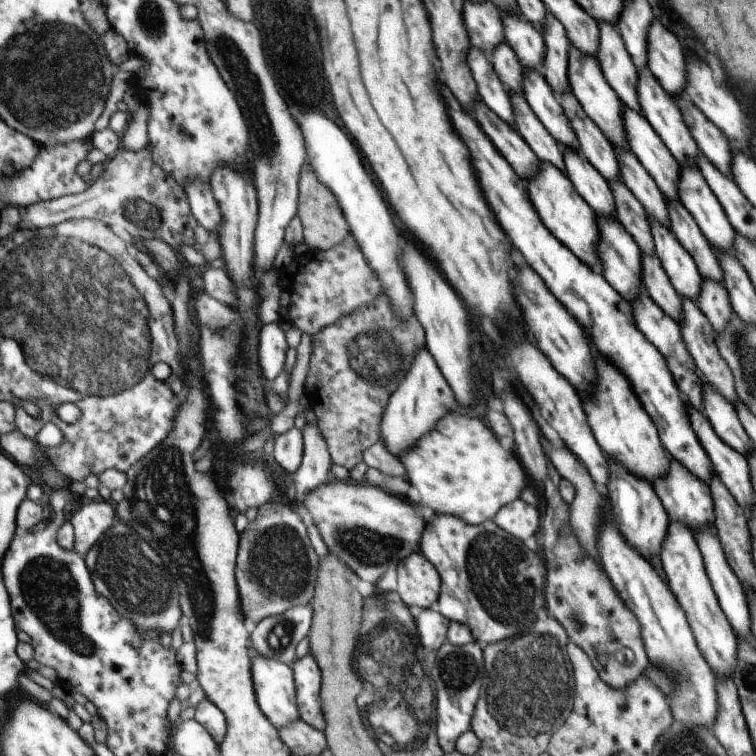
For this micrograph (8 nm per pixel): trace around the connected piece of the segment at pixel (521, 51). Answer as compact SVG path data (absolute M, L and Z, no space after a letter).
M500 12L504 42L513 50L521 68L541 71L545 46L539 30L520 14Z

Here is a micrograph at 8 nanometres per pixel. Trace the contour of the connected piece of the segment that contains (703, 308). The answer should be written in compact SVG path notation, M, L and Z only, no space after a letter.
M702 278L695 303L718 335L733 313L725 287L713 279Z

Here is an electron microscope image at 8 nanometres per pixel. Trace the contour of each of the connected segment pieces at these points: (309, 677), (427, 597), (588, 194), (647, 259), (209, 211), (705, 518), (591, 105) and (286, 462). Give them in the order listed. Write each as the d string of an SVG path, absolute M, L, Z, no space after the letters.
M311 655L295 658L291 664L294 686L297 688L299 720L317 730L324 730L325 715L322 713L321 668Z
M410 553L397 565L395 591L407 608L430 609L438 601L441 584L437 568L421 553Z
M562 147L565 174L597 216L614 218L614 198L606 180L578 150Z
M654 252L641 256L641 280L643 280L643 289L649 298L652 298L654 303L678 324L682 313L681 296L671 286Z
M192 181L185 185L183 190L189 202L191 214L194 215L199 226L203 226L207 231L212 230L216 234L218 226L221 225L221 212L211 186L203 181Z
M669 456L669 471L662 477L654 478L652 486L669 515L669 521L677 519L684 522L693 532L701 525L713 526L713 501L708 484L693 476L682 464L679 464L678 460Z
M570 46L568 74L570 92L577 102L579 102L585 115L599 127L599 130L605 135L605 138L613 148L623 147L624 149L628 149L622 125L622 102L618 96L615 95L613 88L605 82L601 74L601 65L597 62L597 59L591 58L591 55L583 54L582 51Z
M294 427L273 440L273 460L289 474L297 471L302 453L302 435Z

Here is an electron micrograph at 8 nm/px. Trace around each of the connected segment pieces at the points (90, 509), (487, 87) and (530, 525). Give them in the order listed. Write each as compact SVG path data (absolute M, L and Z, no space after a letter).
M91 502L77 511L71 522L76 533L76 552L87 554L99 538L113 527L118 517L111 502Z
M472 47L467 62L469 62L474 82L477 84L478 96L482 104L502 118L503 122L513 126L514 114L511 95L493 72L489 57L484 55L483 51Z
M521 499L502 506L499 514L494 514L491 520L509 534L515 534L515 538L519 540L535 536L539 530L539 512Z

